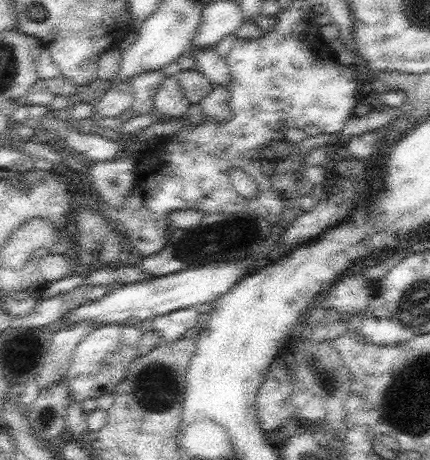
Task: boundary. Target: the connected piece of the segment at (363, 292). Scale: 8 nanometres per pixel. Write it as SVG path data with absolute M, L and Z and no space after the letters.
M363 274L341 277L327 292L326 302L341 315L356 316L369 305L373 283Z

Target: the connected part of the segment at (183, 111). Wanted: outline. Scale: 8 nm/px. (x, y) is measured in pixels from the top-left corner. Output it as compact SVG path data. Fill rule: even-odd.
M168 75L156 93L153 111L160 112L167 119L186 117L191 107L186 98L179 77Z

